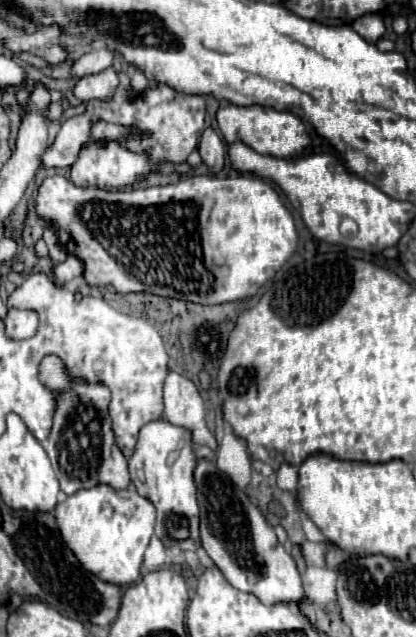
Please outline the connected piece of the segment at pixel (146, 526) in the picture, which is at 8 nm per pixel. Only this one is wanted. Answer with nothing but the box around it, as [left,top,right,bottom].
[55,484,155,586]

